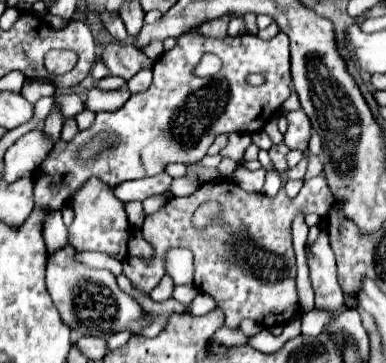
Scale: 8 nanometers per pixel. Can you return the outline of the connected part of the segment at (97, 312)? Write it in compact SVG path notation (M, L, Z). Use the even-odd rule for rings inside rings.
M70 244L48 254L46 288L54 306L60 312L62 322L68 324L70 330L74 332L74 338L82 334L108 338L110 330L112 334L122 332L130 320L136 320L142 316L138 302L134 302L128 294L124 294L118 288L116 276L110 270L96 270L78 262L76 250Z

